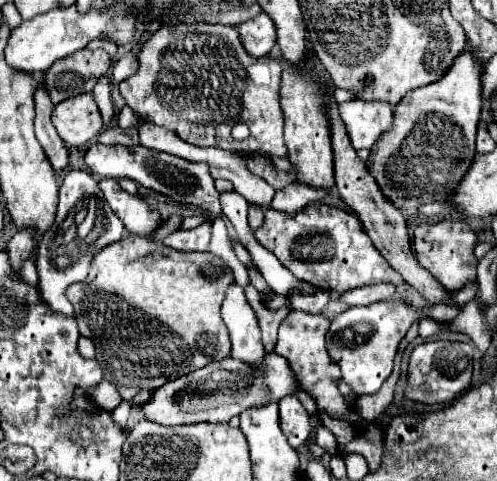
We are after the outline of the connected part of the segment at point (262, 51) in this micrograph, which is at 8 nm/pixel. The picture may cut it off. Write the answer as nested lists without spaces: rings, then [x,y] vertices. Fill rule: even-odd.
[[[261,13],[255,19],[241,23],[237,29],[241,35],[241,43],[249,55],[263,57],[273,51],[277,33],[275,33],[275,25],[267,13]]]

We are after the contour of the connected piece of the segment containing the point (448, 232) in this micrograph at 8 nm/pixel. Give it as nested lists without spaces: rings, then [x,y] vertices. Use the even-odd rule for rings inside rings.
[[[445,219],[439,223],[421,223],[413,233],[413,247],[417,261],[447,289],[457,291],[467,283],[475,283],[477,279],[477,261],[475,247],[477,247],[477,233],[465,221]]]

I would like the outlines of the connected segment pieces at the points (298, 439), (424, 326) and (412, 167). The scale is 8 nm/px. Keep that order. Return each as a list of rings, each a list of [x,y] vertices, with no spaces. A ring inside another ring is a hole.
[[[283,397],[279,401],[279,421],[281,421],[281,429],[289,441],[291,447],[299,447],[303,445],[311,431],[313,431],[313,425],[315,429],[319,427],[319,419],[311,419],[305,411],[305,407],[299,403],[297,397]]]
[[[425,321],[425,323],[421,323],[421,327],[419,327],[419,337],[423,337],[423,339],[429,339],[429,337],[433,337],[433,335],[437,335],[437,333],[441,333],[441,325],[437,323],[437,321]]]
[[[465,51],[461,57],[455,59],[447,75],[443,79],[409,91],[393,109],[393,127],[385,135],[377,139],[377,143],[371,147],[371,155],[367,159],[369,173],[375,177],[379,189],[383,195],[407,217],[415,217],[421,205],[435,203],[435,201],[447,201],[455,189],[459,187],[461,179],[469,171],[473,159],[475,159],[475,133],[481,113],[481,71],[477,61],[471,57],[469,51]]]

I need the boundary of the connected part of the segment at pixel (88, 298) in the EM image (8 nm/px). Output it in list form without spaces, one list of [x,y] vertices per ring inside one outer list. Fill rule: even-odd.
[[[125,235],[121,241],[111,243],[95,255],[85,283],[73,283],[67,287],[66,297],[75,307],[75,317],[77,323],[83,325],[83,335],[95,343],[95,359],[101,365],[103,377],[117,387],[123,401],[131,401],[141,389],[153,391],[167,381],[229,357],[231,343],[221,319],[221,303],[231,283],[235,283],[233,271],[221,257],[209,251],[175,251],[147,237]]]

